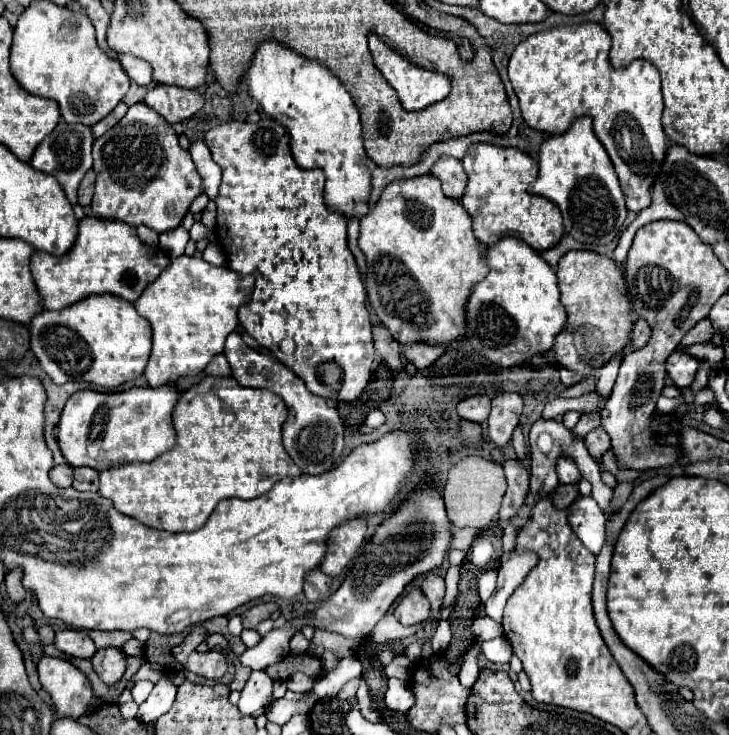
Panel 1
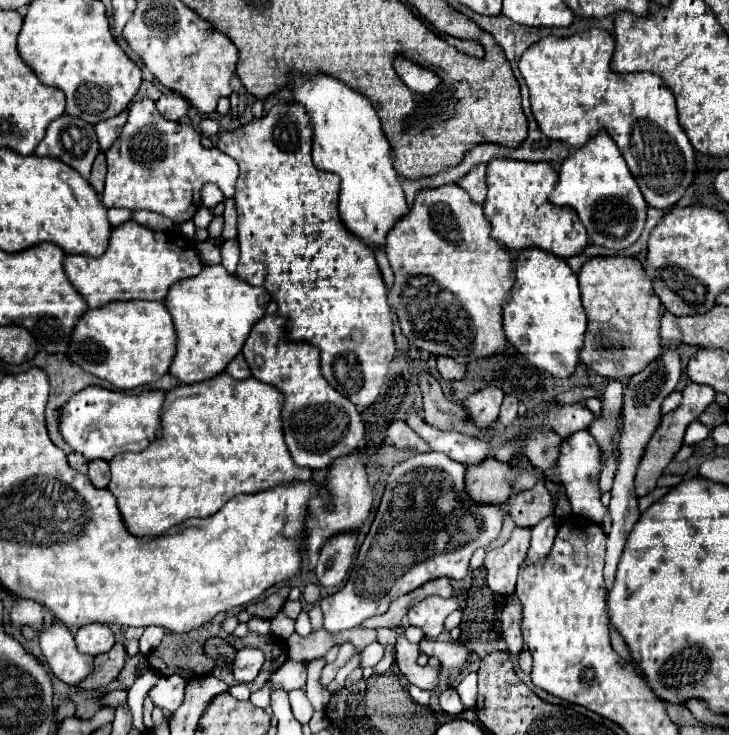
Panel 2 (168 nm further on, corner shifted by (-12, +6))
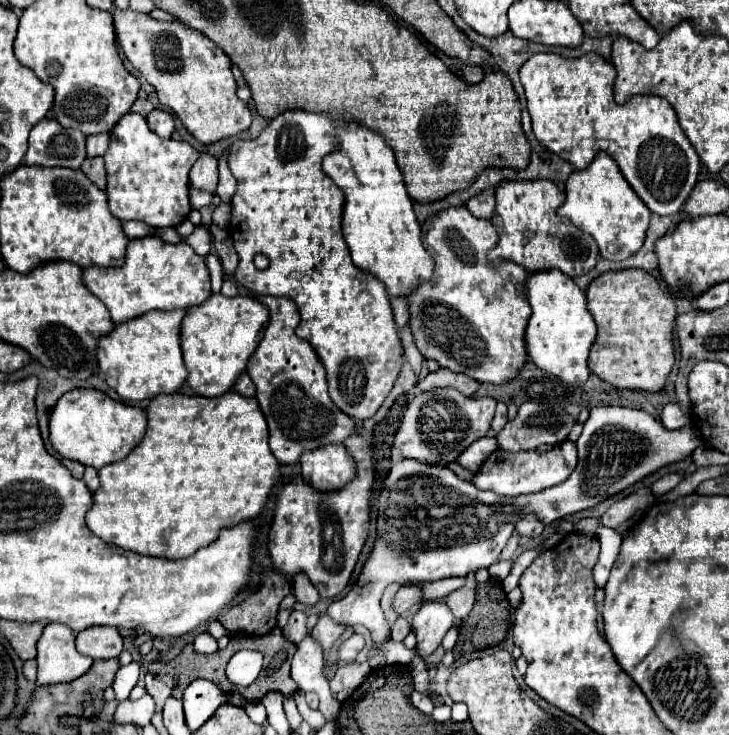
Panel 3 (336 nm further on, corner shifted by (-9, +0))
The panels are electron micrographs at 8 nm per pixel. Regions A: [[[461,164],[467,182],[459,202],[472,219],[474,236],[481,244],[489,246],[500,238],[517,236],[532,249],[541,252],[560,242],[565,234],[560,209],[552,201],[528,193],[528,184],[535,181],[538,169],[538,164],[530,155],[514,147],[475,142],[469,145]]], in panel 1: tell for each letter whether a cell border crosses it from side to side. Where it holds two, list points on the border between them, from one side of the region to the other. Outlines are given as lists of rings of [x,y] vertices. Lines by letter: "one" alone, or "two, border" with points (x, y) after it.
A: one

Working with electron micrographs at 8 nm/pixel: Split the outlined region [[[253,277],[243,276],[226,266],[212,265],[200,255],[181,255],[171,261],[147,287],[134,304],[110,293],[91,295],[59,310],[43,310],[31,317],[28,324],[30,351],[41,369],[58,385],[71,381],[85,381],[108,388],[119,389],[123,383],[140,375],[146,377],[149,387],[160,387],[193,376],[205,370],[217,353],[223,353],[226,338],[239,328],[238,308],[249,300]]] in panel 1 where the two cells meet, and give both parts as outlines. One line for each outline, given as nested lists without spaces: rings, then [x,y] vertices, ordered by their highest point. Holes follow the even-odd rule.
[[[181,255],[171,261],[147,287],[140,298],[134,301],[137,313],[150,322],[152,331],[152,350],[144,371],[149,387],[160,387],[177,382],[182,377],[193,376],[205,370],[208,362],[217,353],[223,353],[226,338],[239,328],[238,308],[249,300],[253,290],[253,277],[243,276],[226,266],[212,265],[204,261],[200,255]]]
[[[110,293],[84,297],[63,309],[40,311],[31,317],[28,327],[30,351],[35,355],[41,369],[58,385],[85,381],[114,391],[123,383],[144,374],[152,350],[150,322],[137,313],[132,303]]]

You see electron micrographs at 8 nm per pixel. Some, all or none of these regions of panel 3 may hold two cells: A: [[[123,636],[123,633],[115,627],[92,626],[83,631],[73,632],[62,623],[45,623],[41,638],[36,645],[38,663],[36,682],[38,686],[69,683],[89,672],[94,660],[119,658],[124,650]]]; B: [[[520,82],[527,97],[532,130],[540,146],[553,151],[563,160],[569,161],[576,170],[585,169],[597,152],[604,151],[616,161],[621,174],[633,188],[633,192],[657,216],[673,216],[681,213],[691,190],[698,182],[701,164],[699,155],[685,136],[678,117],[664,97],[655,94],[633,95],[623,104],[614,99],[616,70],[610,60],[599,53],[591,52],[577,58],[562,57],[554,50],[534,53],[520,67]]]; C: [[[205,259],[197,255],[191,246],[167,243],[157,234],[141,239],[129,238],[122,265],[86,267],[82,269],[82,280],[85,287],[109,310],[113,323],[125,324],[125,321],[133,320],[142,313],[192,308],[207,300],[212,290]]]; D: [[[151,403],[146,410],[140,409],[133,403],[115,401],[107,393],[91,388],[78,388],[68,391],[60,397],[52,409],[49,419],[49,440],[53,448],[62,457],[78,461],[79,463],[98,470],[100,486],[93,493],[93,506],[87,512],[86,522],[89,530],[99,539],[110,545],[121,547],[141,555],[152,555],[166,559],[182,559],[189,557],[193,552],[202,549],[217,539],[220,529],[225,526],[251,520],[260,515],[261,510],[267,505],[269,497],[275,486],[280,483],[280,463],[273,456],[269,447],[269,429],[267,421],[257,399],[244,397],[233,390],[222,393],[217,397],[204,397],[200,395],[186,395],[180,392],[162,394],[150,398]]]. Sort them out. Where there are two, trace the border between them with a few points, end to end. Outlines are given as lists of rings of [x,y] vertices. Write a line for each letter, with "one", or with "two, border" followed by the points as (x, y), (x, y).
A: two, border (76, 632), (75, 648), (82, 654), (94, 659)
B: one
C: one
D: two, border (146, 410), (146, 428), (140, 441), (120, 460), (105, 464), (97, 469)

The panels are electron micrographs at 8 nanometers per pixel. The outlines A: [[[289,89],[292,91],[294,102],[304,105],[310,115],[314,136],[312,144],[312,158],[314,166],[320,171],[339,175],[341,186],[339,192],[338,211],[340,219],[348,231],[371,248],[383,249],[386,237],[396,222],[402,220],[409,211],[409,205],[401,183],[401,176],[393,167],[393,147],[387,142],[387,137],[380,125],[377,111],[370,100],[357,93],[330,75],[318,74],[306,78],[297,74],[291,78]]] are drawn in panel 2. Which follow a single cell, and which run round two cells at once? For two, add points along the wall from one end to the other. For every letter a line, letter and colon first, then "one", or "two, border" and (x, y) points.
A: one

